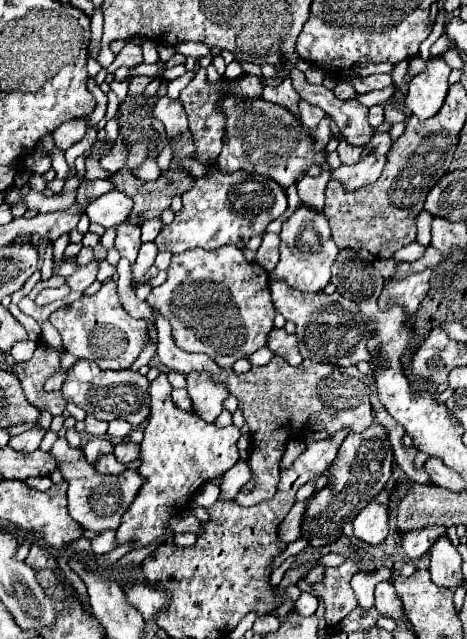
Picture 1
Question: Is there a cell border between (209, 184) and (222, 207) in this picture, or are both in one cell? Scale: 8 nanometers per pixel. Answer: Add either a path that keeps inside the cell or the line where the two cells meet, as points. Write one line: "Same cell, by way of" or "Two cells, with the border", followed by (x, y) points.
Same cell, by way of (214, 196)

